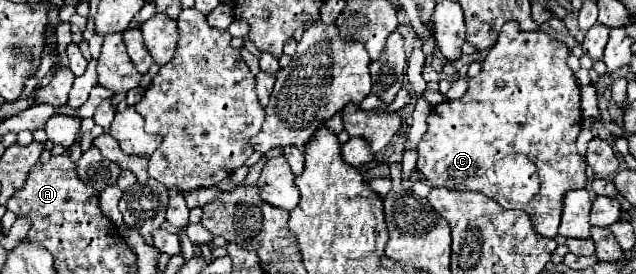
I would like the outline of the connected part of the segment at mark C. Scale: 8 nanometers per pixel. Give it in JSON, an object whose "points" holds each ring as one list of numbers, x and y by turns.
{"points":[[511,20,507,24,503,24,501,32,499,32,499,40,497,44,489,50,487,58,483,60,483,68,481,72,469,80,469,88,465,92,463,98,459,100,443,100,441,104,433,106,429,118,427,118,427,132,423,136,423,140,417,146,417,170,423,172,423,176,429,180,431,186,445,186,449,190,471,190,471,192,481,192,493,200,503,202,507,208,519,208,523,212,527,212,537,228,537,232,541,236,547,238,555,238,557,236,557,228,559,228,559,220,561,220,561,200,563,194,567,190,577,190,577,188,585,188,587,184,587,176,585,176,585,162,583,158,577,154,575,148,575,138,579,134,579,122,583,120,581,116,581,106,579,106,579,84,577,78,573,76,571,68,567,66,567,58,569,58,569,48,565,42,545,34,545,32,523,32,519,28,519,22]]}

